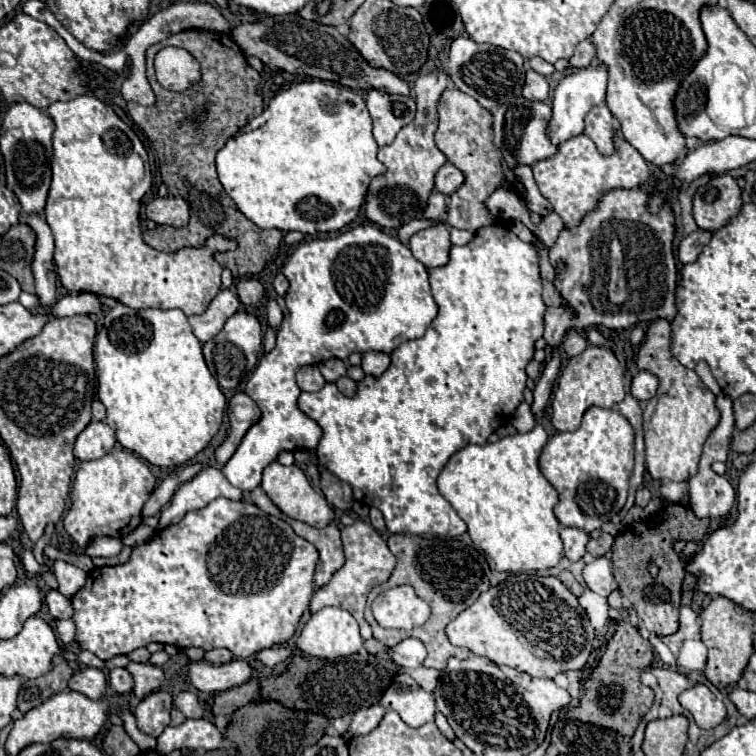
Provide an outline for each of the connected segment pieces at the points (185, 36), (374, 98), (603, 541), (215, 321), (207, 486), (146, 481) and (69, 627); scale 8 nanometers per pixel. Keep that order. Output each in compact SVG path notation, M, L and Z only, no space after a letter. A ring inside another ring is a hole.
M187 29L147 49L147 77L157 97L155 107L141 107L137 103L129 103L127 111L151 139L159 155L161 177L167 183L169 193L181 195L189 203L191 219L185 229L157 225L153 231L145 231L143 241L157 251L171 253L181 247L203 247L205 241L213 235L231 237L237 241L237 249L229 253L215 253L217 263L221 267L227 267L235 279L261 273L265 263L277 253L283 233L277 229L261 229L253 221L249 221L237 209L233 199L225 193L215 171L215 153L225 145L229 137L233 137L239 129L243 129L253 117L263 111L263 99L257 95L259 73L245 61L243 51L227 33ZM165 45L183 47L193 57L197 57L203 73L197 85L181 93L173 93L157 83L153 73L153 57Z
M371 89L365 97L367 109L373 119L373 137L379 147L389 145L401 127L413 121L415 101L407 95L391 95Z
M601 533L599 539L591 539L587 543L587 551L593 557L605 557L611 551L611 545L613 545L613 537L609 533Z
M221 289L219 295L211 301L209 309L201 315L193 315L189 317L189 323L193 327L193 335L205 343L209 339L213 339L225 325L225 321L237 313L241 309L241 303L237 299L237 295L229 289Z
M207 467L175 491L171 503L161 511L159 529L177 523L187 511L203 509L217 497L227 497L227 499L239 501L239 499L243 499L243 493L225 479L221 469Z
M109 451L105 457L81 463L71 491L71 507L63 517L63 527L71 539L87 549L97 537L125 537L141 523L141 507L155 489L149 467L129 451Z
M55 619L55 627L57 627L57 633L59 633L63 645L67 645L75 639L75 623L71 619L67 619L67 621Z

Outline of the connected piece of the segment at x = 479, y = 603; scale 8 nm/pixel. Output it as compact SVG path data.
M511 575L481 593L479 599L457 615L445 629L453 645L507 665L531 677L553 679L559 673L581 671L593 651L595 629L577 597L557 579L539 575Z

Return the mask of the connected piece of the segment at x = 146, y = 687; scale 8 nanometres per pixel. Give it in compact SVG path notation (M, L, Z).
M129 663L127 671L133 677L133 693L143 699L163 683L163 671L151 663Z

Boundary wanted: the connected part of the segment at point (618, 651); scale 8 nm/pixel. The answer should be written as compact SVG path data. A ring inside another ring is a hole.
M611 609L609 615L615 621L619 621L619 627L617 627L615 635L609 639L607 649L605 649L599 665L595 667L591 677L585 681L585 685L583 685L585 695L583 695L579 707L569 709L567 717L579 719L579 721L585 721L585 723L593 723L593 725L601 725L605 729L611 729L611 731L617 731L625 737L631 737L635 733L641 717L649 711L649 707L653 703L653 691L639 681L641 671L653 659L653 647L637 631L637 627L633 627L629 623L627 611L615 613L615 609Z

